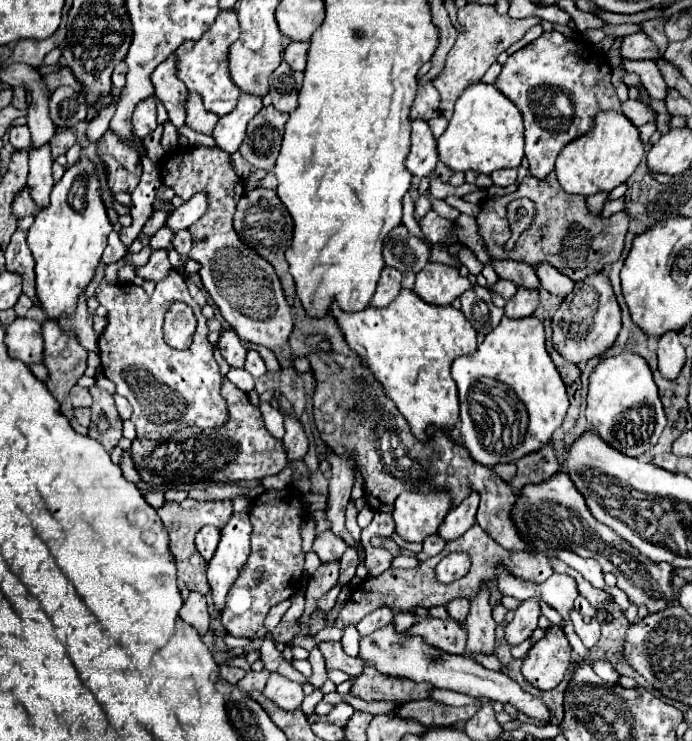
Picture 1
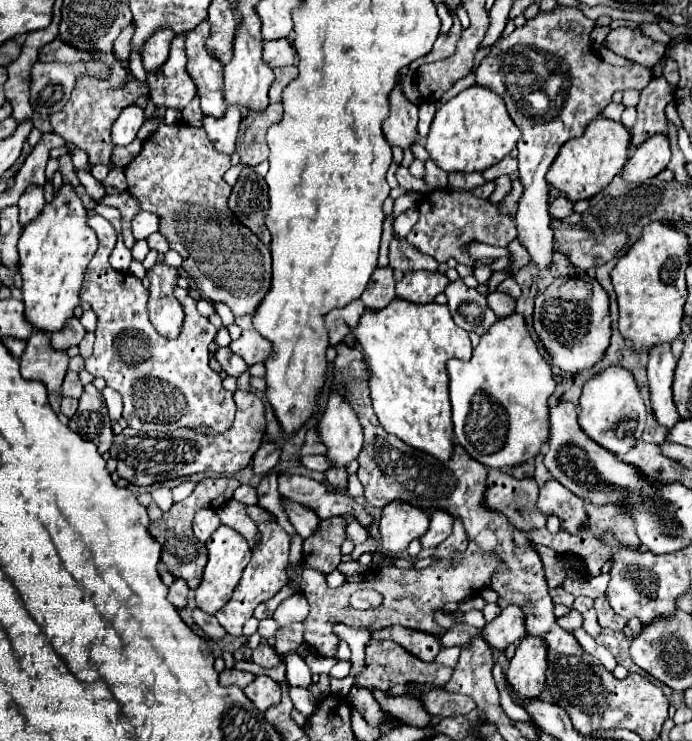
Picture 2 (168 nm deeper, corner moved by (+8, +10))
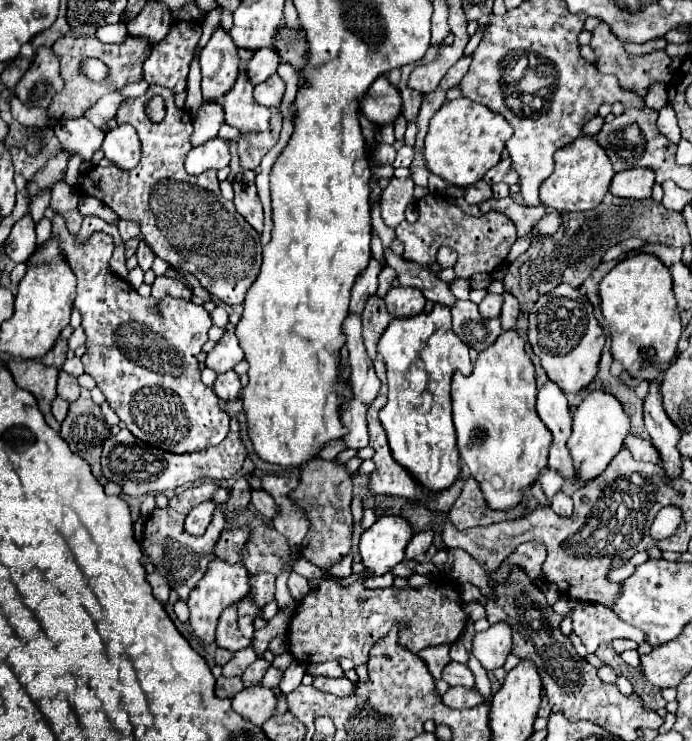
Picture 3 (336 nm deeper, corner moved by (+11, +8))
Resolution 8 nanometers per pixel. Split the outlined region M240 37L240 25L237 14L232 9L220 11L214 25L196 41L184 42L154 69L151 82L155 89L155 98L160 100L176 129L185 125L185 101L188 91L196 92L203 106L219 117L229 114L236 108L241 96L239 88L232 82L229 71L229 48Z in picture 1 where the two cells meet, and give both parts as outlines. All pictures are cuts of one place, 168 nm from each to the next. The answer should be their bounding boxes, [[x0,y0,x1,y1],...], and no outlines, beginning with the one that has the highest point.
[[175,9,241,117],[151,53,188,129]]

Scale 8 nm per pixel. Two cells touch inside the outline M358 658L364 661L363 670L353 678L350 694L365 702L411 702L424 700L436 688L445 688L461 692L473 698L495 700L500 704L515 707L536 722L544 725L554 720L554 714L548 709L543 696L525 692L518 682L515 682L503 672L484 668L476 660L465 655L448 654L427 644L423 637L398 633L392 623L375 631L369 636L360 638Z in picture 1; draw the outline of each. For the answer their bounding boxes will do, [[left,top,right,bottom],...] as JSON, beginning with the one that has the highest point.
[[358,623,554,725],[350,663,435,702]]

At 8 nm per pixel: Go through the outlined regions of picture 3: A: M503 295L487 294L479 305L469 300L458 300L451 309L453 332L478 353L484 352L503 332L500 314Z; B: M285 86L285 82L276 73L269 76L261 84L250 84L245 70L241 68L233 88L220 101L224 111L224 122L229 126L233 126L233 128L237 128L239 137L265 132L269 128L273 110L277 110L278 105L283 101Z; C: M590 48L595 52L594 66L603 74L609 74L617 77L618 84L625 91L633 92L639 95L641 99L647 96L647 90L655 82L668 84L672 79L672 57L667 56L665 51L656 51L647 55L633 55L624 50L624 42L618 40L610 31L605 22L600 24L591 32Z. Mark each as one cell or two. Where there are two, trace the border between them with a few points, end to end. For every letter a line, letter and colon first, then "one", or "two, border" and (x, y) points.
A: two, border (478, 305), (478, 313), (482, 317), (499, 319)
B: two, border (254, 85), (254, 99), (272, 110)
C: one

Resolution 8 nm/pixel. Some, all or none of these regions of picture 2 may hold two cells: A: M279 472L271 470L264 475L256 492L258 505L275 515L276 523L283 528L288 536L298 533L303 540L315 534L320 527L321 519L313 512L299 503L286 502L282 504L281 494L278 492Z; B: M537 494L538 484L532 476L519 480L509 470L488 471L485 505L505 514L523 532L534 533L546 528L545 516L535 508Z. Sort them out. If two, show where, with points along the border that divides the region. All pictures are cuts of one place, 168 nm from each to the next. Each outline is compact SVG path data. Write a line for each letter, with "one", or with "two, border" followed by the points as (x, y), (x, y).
A: two, border (284, 504), (282, 506), (283, 510), (296, 532)
B: one

